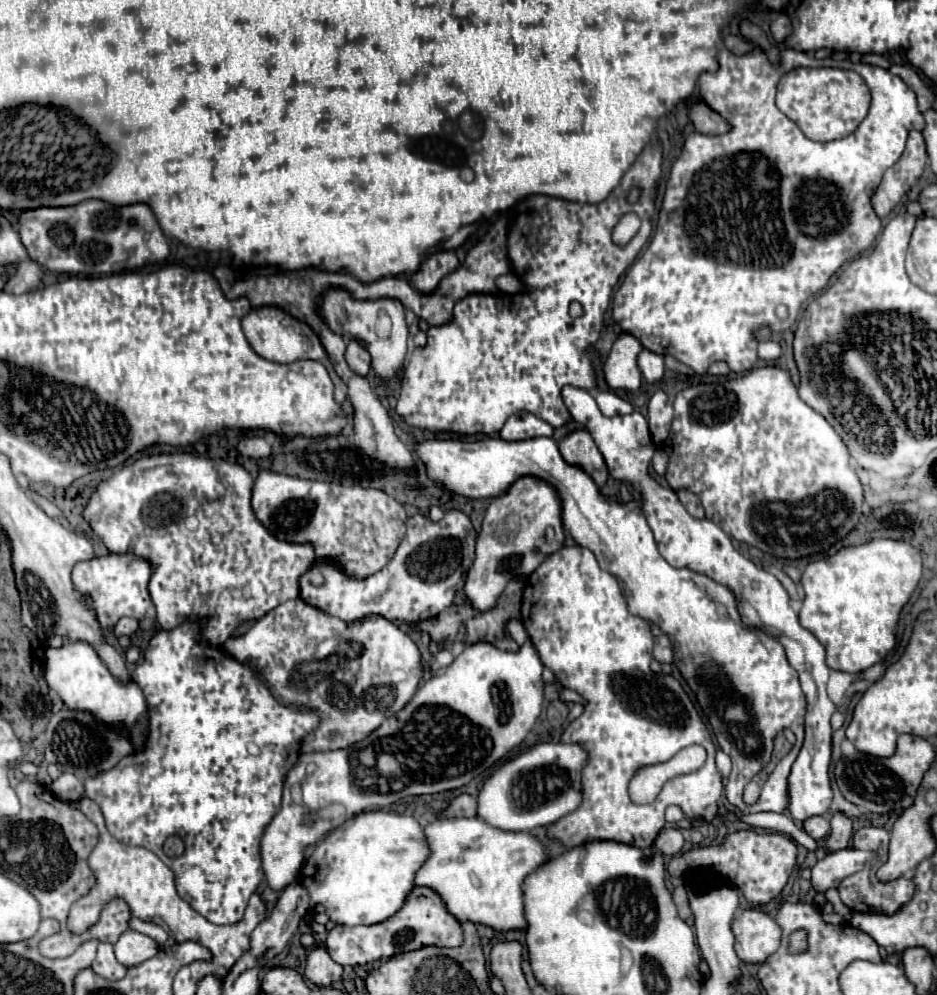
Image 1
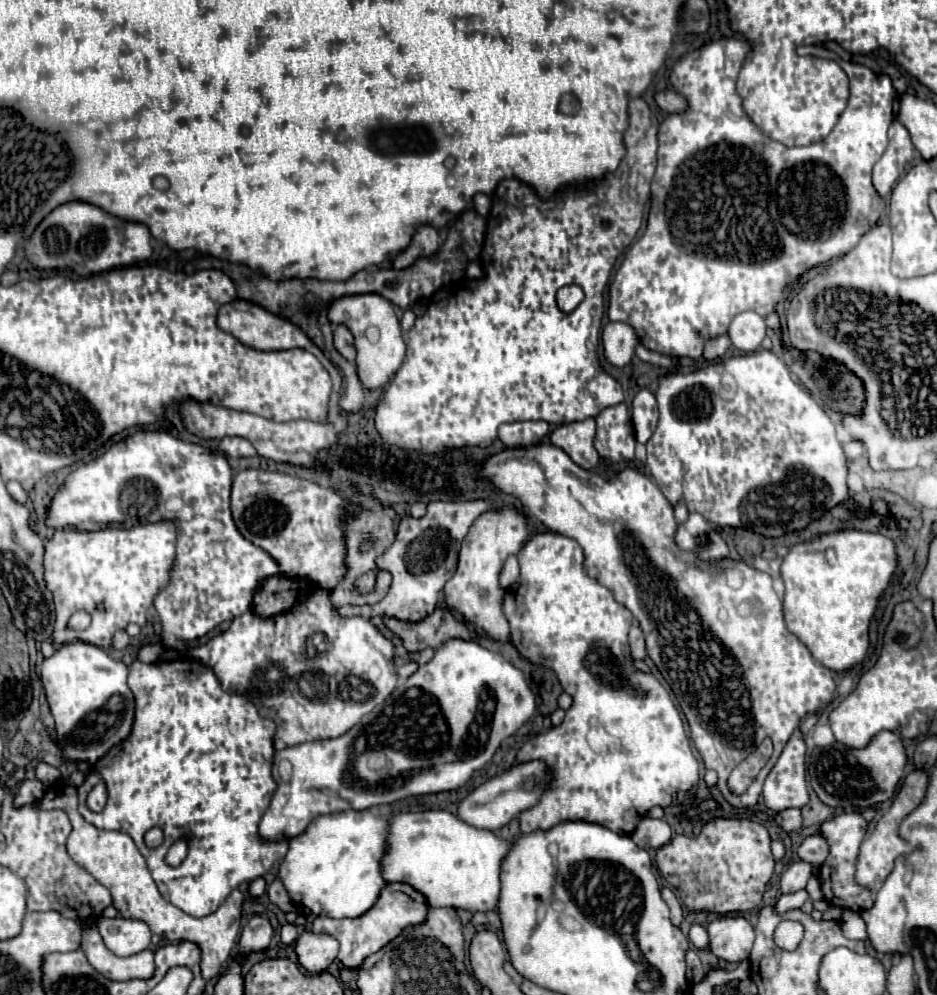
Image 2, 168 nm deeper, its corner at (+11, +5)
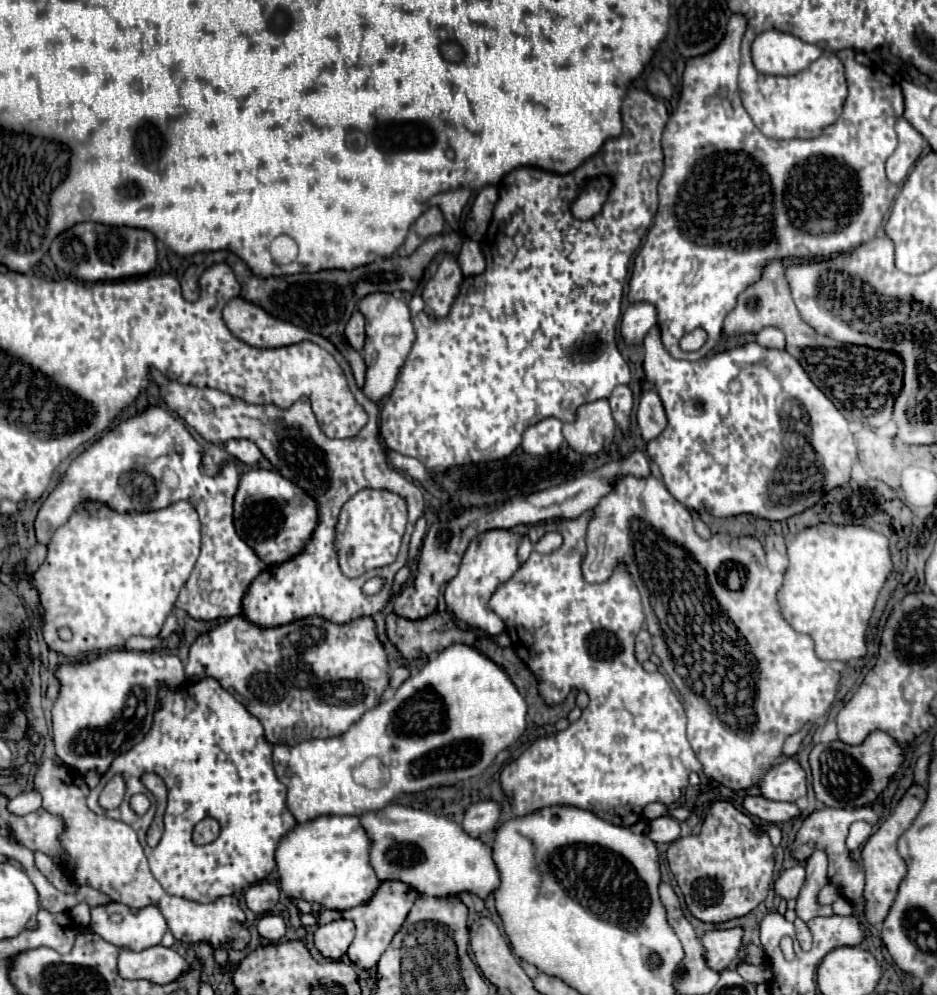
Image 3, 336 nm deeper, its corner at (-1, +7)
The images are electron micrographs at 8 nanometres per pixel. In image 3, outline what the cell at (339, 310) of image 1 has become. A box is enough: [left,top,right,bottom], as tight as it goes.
[358,292,416,402]

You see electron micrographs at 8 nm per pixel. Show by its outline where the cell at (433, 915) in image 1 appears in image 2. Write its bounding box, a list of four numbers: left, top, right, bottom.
[312,884,428,968]

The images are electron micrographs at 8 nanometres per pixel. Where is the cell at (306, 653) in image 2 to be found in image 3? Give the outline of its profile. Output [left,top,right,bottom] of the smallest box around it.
[186,614,390,746]

